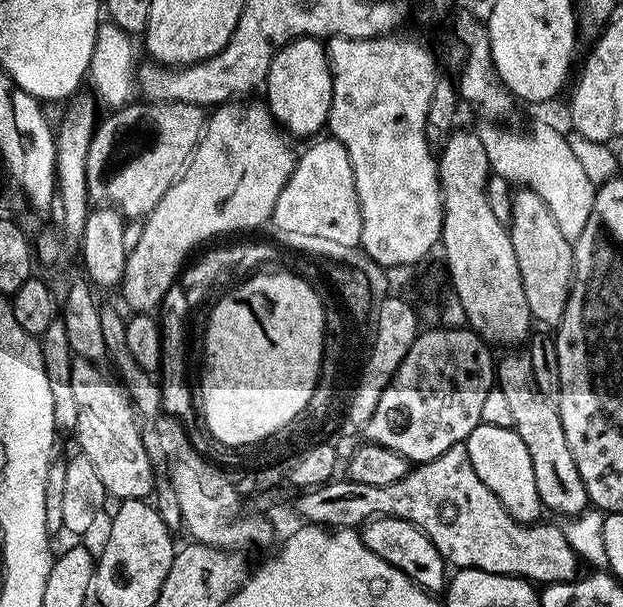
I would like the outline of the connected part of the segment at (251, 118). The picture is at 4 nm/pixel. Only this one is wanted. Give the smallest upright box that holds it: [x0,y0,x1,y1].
[120,98,296,312]

